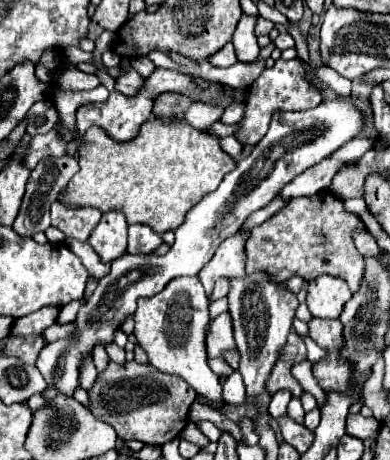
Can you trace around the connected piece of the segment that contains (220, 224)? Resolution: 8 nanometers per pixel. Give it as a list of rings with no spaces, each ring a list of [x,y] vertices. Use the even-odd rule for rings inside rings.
[[[348,99],[326,101],[306,111],[274,113],[270,131],[254,147],[254,151],[236,163],[236,169],[222,179],[214,193],[206,195],[198,205],[194,205],[194,209],[186,213],[184,223],[176,229],[176,241],[166,255],[122,255],[122,259],[112,261],[112,271],[100,279],[94,295],[78,311],[78,339],[54,341],[40,351],[36,367],[44,375],[48,387],[56,387],[60,393],[72,395],[78,387],[78,367],[82,357],[92,353],[96,343],[112,343],[114,329],[122,325],[126,315],[134,313],[138,297],[152,297],[160,293],[176,277],[198,275],[200,269],[214,257],[218,245],[226,237],[232,237],[250,213],[268,205],[274,195],[298,173],[330,157],[330,153],[348,143],[362,129],[362,125],[364,119]]]

